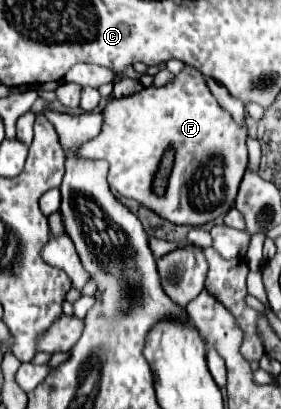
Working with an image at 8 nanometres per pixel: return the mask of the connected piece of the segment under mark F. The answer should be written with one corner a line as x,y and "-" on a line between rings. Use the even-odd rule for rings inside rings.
185,64
183,70
167,86
143,88
133,96
113,100
103,108
103,114
105,114
105,126
101,134
81,144
79,156
85,160
89,158
89,160
109,162
107,182
113,192
139,202
143,208
153,210
157,216
161,216
167,222
189,224
189,226
203,226
207,222
213,222
215,218
225,216
235,206
239,184
243,180
247,166
247,144
245,144
247,128
239,126
233,120
233,116
217,104
215,96
209,92
205,84
205,78
195,68
-
167,146
175,146
175,164
165,194
155,196
151,192
151,180
157,172
161,154
165,152

